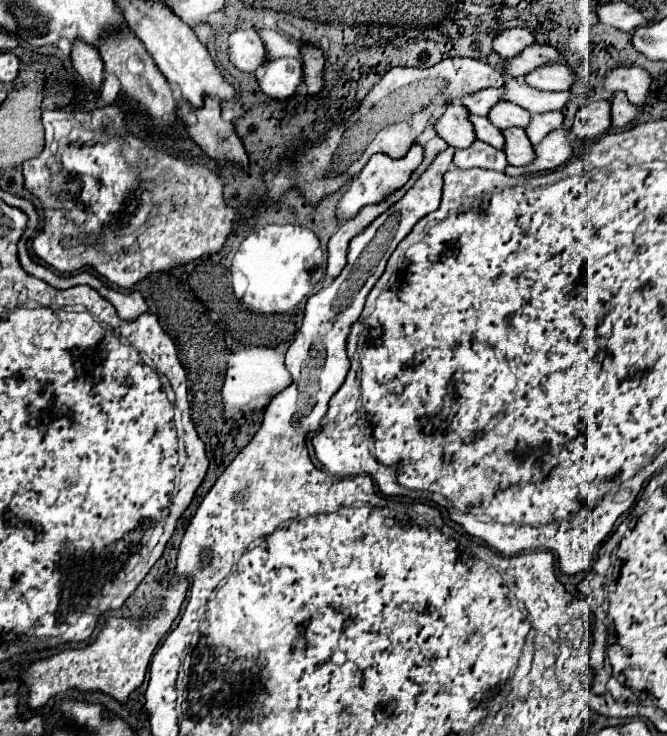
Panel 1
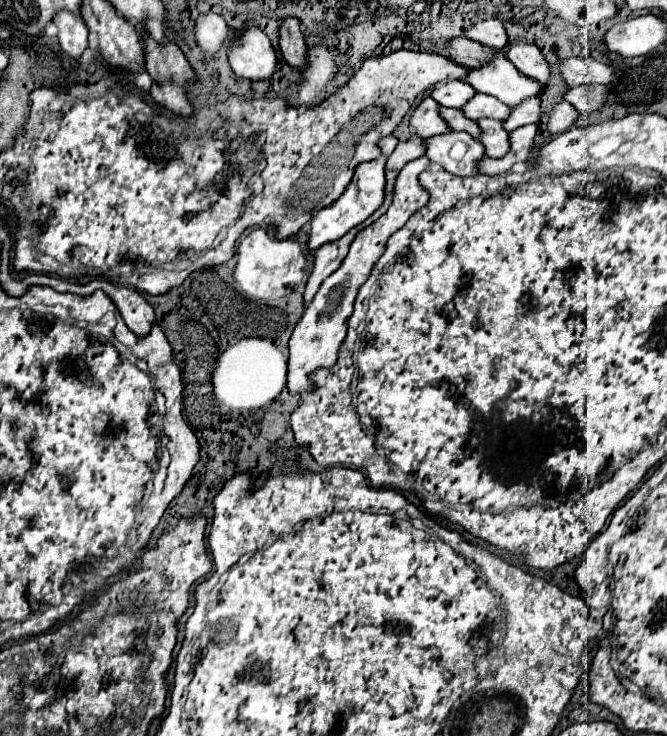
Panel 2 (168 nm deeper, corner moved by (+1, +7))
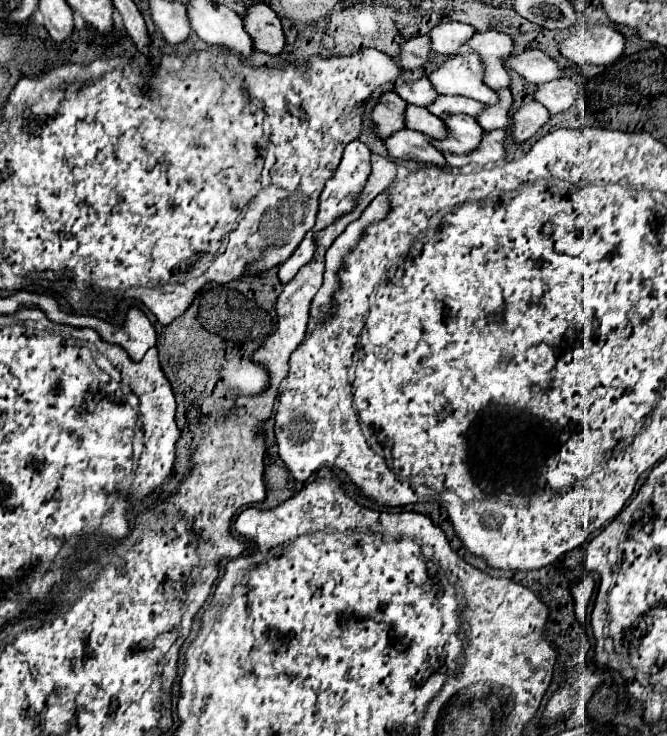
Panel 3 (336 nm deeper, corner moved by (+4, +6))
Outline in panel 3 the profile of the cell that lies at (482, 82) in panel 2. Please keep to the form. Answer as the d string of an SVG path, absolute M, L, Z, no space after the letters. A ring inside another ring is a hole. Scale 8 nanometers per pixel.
M461 54L443 62L429 74L435 90L441 94L459 94L483 104L497 104L499 94L491 86L483 84L483 60L475 54Z

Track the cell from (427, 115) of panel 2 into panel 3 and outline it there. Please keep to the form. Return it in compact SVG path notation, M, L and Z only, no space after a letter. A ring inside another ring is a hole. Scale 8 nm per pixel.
M387 92L381 96L381 102L373 110L373 122L377 124L379 138L387 138L403 130L403 108L407 108L407 102L399 94Z

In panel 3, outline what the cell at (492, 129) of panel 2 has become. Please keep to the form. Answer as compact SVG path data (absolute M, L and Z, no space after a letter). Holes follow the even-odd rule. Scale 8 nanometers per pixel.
M455 114L445 118L445 124L449 128L447 140L435 140L435 148L451 154L469 154L475 148L479 148L483 140L483 128L479 128L479 122L465 114Z

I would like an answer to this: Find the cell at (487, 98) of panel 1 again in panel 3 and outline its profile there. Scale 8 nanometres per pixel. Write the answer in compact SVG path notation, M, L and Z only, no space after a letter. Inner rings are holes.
M421 78L411 84L401 84L395 88L395 92L403 100L407 100L409 104L415 104L415 106L427 106L427 104L431 104L431 100L435 100L435 96L441 96L439 92L435 92L435 88L431 88L431 82L427 78Z

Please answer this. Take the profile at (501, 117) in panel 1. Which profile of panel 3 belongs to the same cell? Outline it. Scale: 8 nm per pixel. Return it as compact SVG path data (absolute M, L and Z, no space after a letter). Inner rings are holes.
M439 96L429 106L429 110L435 116L441 116L441 118L447 118L447 116L453 116L453 114L479 116L479 112L483 112L483 108L485 108L485 104L479 104L477 100L471 100L471 98L465 98L465 96Z

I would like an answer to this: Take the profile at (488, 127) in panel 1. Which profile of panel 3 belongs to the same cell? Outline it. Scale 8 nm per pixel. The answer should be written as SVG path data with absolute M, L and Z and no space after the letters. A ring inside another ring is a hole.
M409 104L407 106L405 128L417 130L417 132L425 132L425 134L429 134L433 138L447 136L447 130L445 130L443 120L439 116L431 114L427 108L421 108L421 106L415 106L415 104Z

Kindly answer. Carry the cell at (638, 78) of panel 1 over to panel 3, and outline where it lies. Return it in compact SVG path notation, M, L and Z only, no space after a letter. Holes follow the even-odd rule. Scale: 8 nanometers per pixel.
M525 50L523 54L515 54L507 60L507 68L519 72L533 84L545 84L565 76L565 70L561 70L559 64L543 50Z

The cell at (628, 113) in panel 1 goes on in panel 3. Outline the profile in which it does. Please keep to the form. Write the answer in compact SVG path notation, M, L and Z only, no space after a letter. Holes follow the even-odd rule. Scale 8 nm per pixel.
M561 78L561 80L541 84L535 90L535 100L541 102L551 114L569 110L575 98L577 98L577 84L571 78Z

